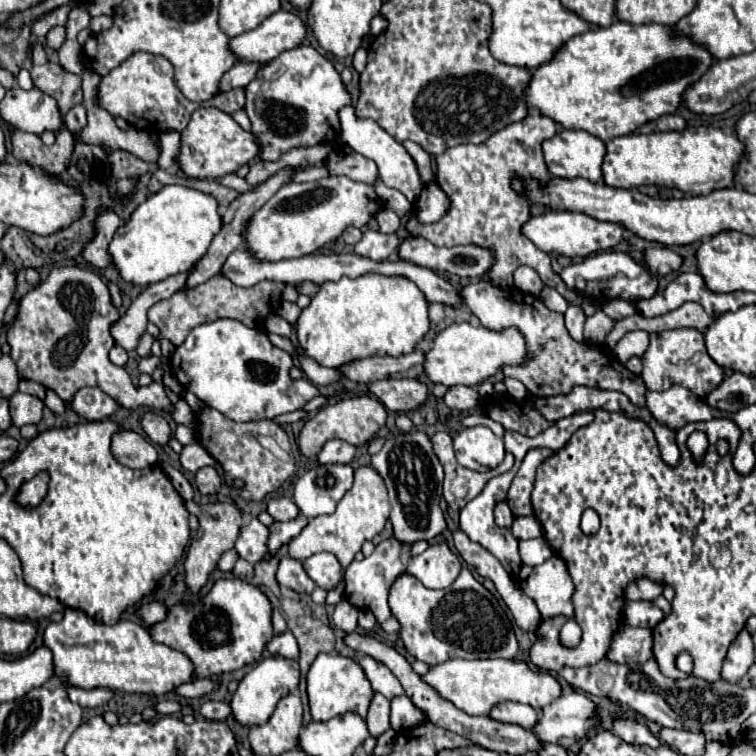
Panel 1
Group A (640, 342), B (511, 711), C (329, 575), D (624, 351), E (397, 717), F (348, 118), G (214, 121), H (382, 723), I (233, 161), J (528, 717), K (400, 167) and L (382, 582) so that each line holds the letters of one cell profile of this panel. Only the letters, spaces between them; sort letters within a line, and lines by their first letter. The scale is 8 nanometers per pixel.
A D
B J
C
E
F K
G I
H
L

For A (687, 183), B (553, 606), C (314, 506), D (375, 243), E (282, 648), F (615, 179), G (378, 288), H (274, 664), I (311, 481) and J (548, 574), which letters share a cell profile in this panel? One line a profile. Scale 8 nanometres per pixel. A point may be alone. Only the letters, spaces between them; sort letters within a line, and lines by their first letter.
A F
B J
C I
D
E
G
H

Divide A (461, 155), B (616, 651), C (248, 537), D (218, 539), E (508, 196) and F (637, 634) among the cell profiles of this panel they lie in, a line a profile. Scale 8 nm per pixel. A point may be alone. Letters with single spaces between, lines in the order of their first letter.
A E
B F
C
D

